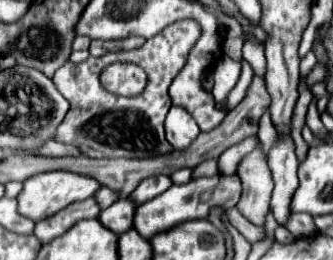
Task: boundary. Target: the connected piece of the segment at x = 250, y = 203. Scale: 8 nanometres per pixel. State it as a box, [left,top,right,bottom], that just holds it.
[237,145,273,227]

